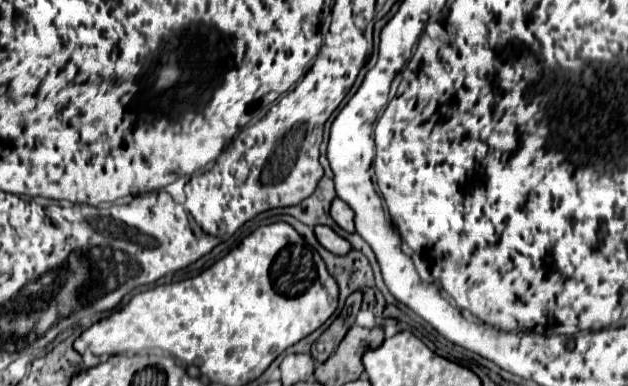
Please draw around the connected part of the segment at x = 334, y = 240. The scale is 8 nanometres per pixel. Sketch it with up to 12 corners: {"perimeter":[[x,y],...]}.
{"perimeter":[[317,226],[317,240],[333,254],[345,254],[351,244],[329,226]]}

